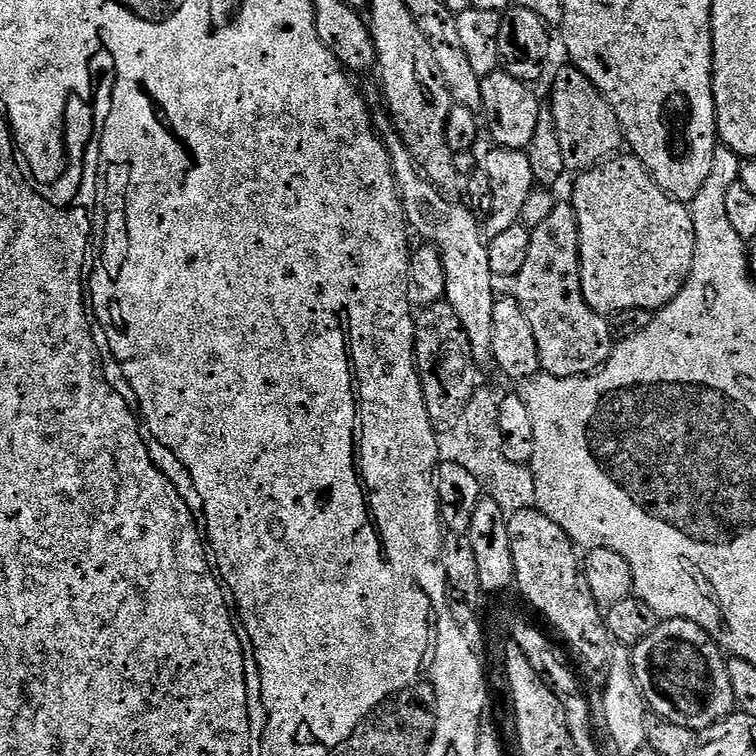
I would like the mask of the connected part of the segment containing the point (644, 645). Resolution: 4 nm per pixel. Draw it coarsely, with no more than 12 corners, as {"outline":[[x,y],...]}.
{"outline":[[661,619],[631,649],[645,704],[699,734],[737,711],[725,653]]}

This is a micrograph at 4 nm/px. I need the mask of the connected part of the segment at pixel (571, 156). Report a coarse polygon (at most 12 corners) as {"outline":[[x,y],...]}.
{"outline":[[575,66],[552,84],[550,107],[568,170],[617,155],[624,131]]}

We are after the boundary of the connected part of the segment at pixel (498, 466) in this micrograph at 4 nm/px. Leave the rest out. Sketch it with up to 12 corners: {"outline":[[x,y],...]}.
{"outline":[[477,387],[440,459],[505,514],[537,507],[536,475],[502,450],[498,396]]}

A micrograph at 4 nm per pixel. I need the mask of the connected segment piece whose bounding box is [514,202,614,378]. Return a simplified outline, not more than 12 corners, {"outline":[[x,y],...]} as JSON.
{"outline":[[578,214],[531,229],[514,295],[541,373],[603,368],[614,328],[586,302]]}

